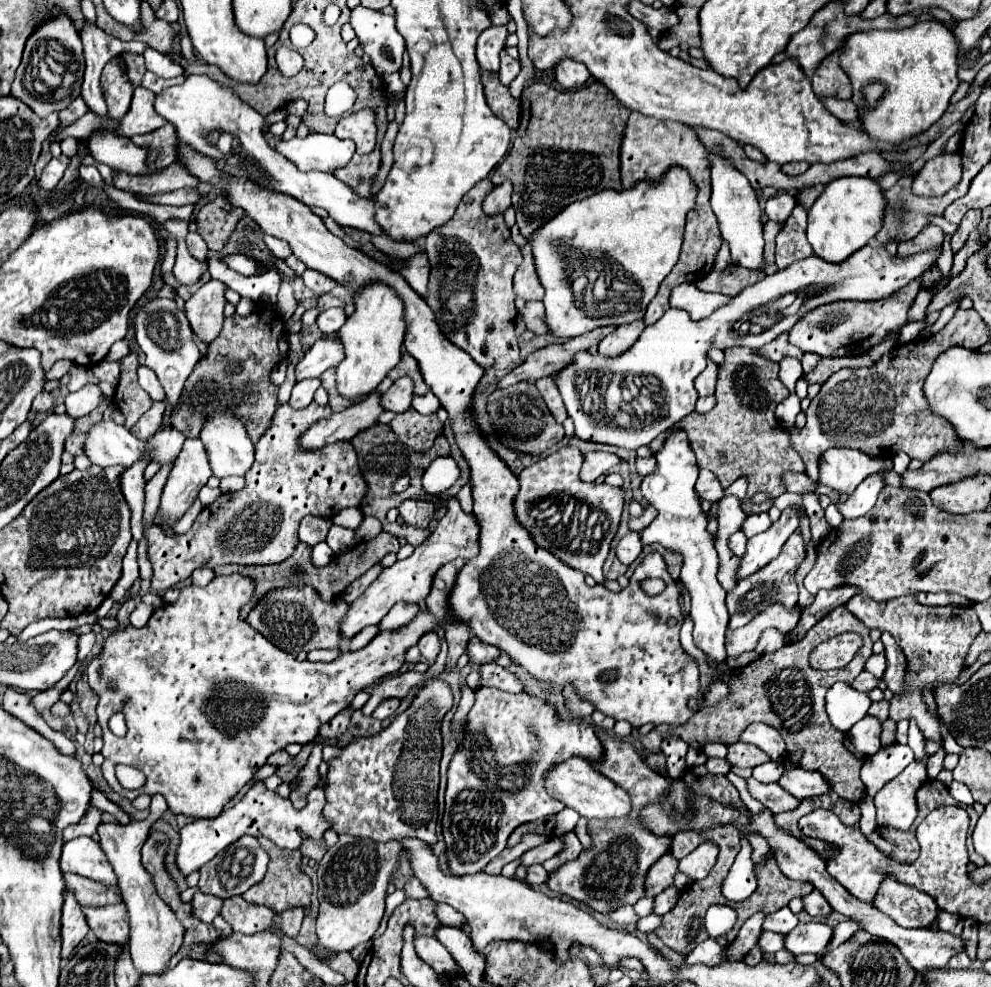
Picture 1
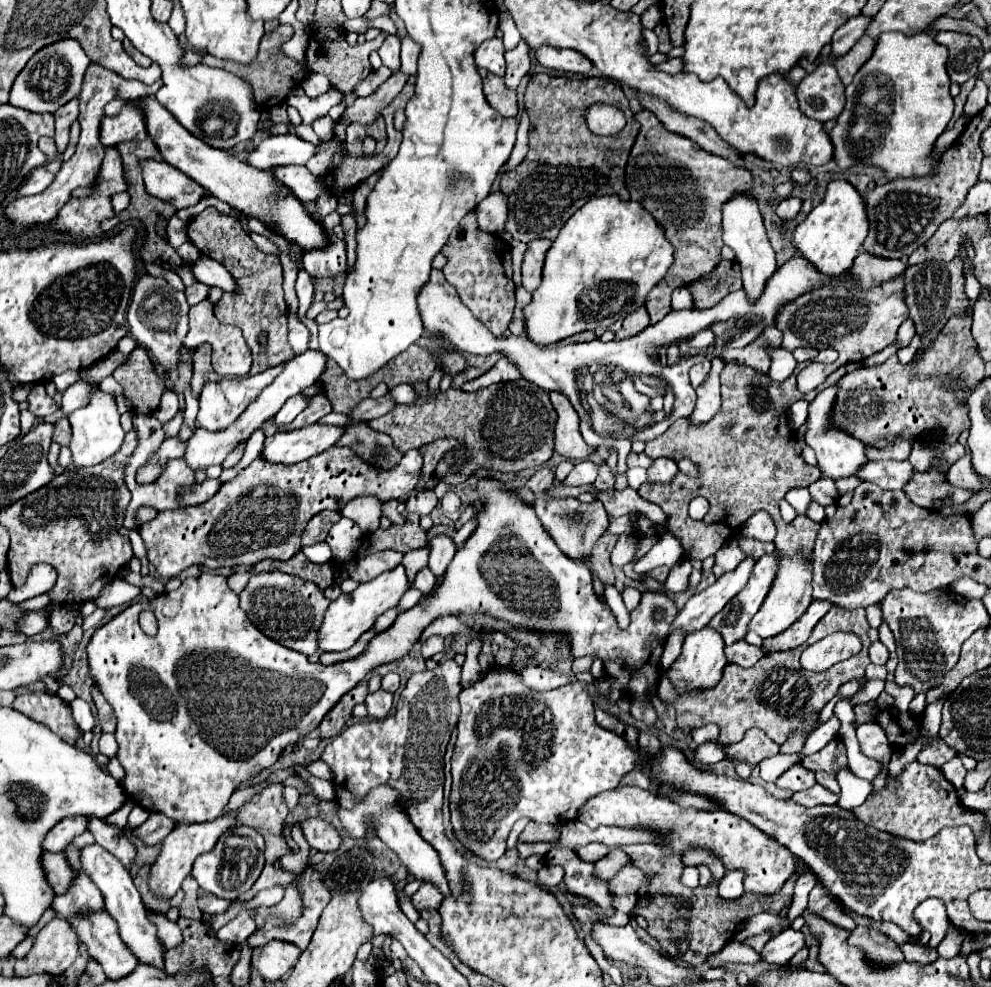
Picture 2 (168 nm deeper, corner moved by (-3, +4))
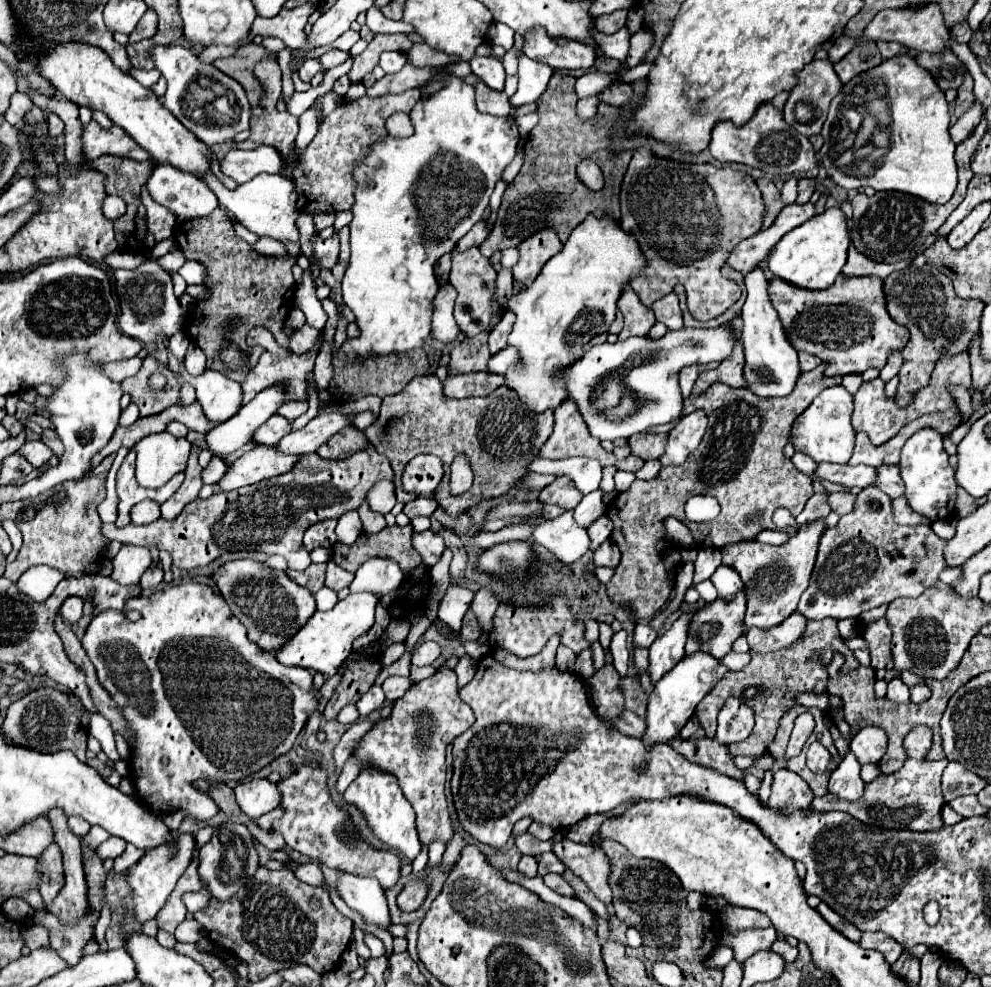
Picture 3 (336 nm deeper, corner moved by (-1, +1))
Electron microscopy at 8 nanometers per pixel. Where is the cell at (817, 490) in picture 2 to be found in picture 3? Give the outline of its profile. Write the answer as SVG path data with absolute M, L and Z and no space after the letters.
M838 492L838 494L828 496L828 504L832 506L832 510L838 516L850 514L850 510L854 510L854 502L856 502L856 496L850 494L850 492Z

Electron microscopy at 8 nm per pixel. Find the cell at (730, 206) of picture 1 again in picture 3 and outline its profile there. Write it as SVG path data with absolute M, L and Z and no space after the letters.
M760 268L746 274L747 297L744 308L742 308L744 330L742 330L740 340L744 344L746 388L752 390L754 394L758 394L760 398L774 398L774 396L788 396L794 390L796 380L800 378L802 370L798 364L798 354L796 354L794 346L790 346L790 340L784 334L778 314L770 304L766 284L768 282L764 280L764 274Z

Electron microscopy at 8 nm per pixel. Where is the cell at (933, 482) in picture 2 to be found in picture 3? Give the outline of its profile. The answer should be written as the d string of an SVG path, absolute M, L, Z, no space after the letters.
M878 466L878 478L874 480L874 486L880 488L884 494L890 498L900 498L904 496L904 484L900 478L900 468L898 466Z

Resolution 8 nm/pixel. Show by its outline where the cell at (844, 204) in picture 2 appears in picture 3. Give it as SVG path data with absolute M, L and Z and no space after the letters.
M828 208L822 214L810 218L798 228L784 234L784 238L774 246L768 258L768 268L774 276L806 290L830 288L846 264L846 250L850 244L850 232L840 208Z

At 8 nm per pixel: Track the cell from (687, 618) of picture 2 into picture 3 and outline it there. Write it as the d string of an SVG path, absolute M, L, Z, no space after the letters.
M694 612L682 614L668 632L658 636L658 640L650 646L650 682L656 684L658 678L668 674L668 670L674 668L684 658L684 644L686 644L686 634L688 634L688 624Z

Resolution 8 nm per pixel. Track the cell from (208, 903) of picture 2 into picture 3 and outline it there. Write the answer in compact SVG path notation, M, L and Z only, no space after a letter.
M198 890L198 892L188 892L188 894L184 894L184 900L182 900L182 902L186 904L188 912L194 914L194 912L202 910L202 908L208 904L208 900L210 900L210 892L208 892L208 890Z

